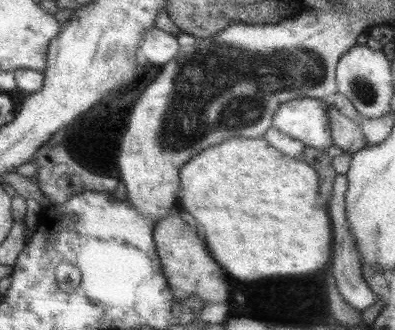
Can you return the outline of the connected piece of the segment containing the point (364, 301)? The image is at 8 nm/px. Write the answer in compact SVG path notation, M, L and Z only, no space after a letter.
M338 174L334 181L330 199L327 202L330 219L333 223L334 237L333 255L331 256L332 276L336 280L336 286L338 286L338 291L342 295L343 300L354 309L362 312L367 307L370 307L370 305L374 305L378 299L376 294L368 288L368 284L364 280L356 240L353 240L353 233L349 231L348 217L346 217L346 209L344 209L344 198L346 198L347 189L347 176L345 174Z

